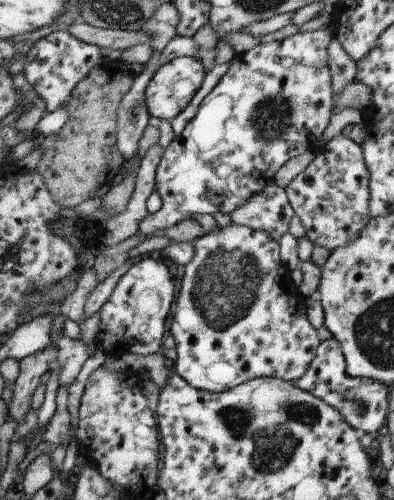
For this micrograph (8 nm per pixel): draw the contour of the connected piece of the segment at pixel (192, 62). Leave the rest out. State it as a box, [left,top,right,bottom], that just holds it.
[146,57,207,121]

